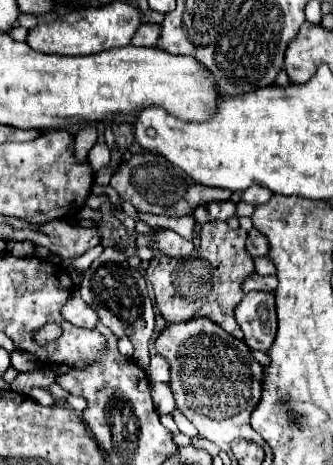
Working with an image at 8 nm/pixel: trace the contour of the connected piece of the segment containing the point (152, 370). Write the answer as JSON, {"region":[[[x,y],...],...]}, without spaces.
{"region":[[[158,354],[150,358],[148,378],[150,378],[152,382],[168,382],[168,378],[170,378],[170,366],[168,366],[166,358],[162,358],[162,356],[158,356]]]}

